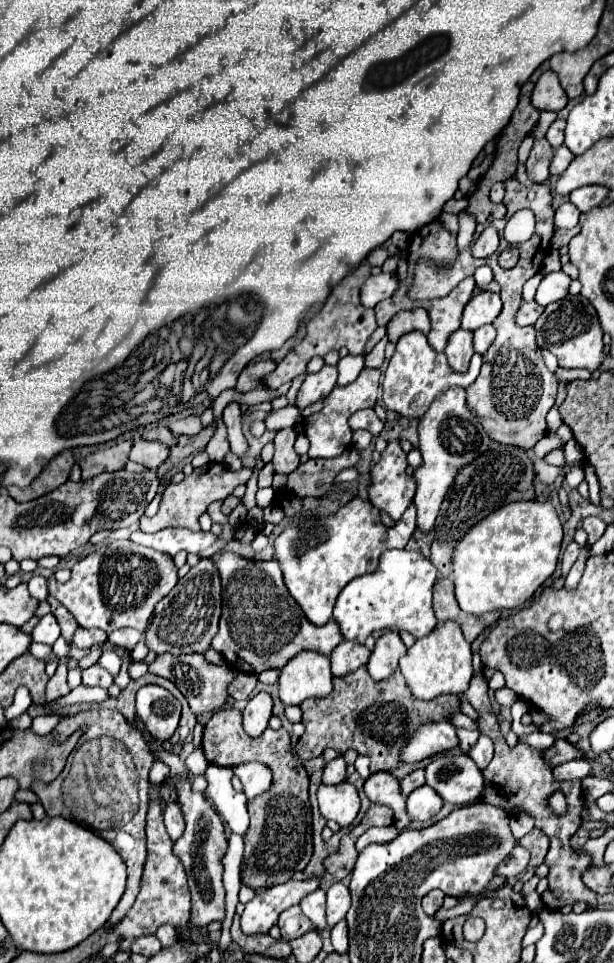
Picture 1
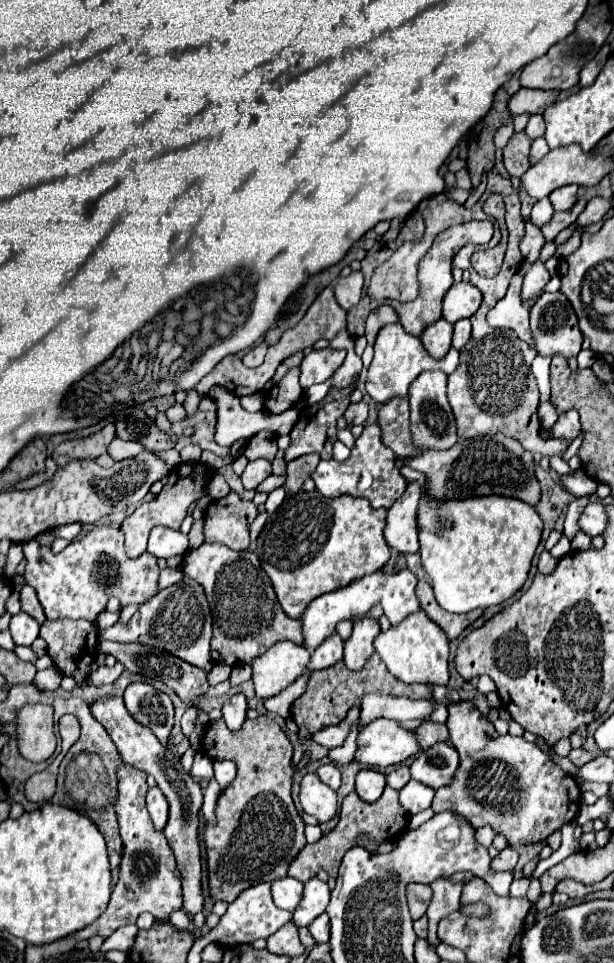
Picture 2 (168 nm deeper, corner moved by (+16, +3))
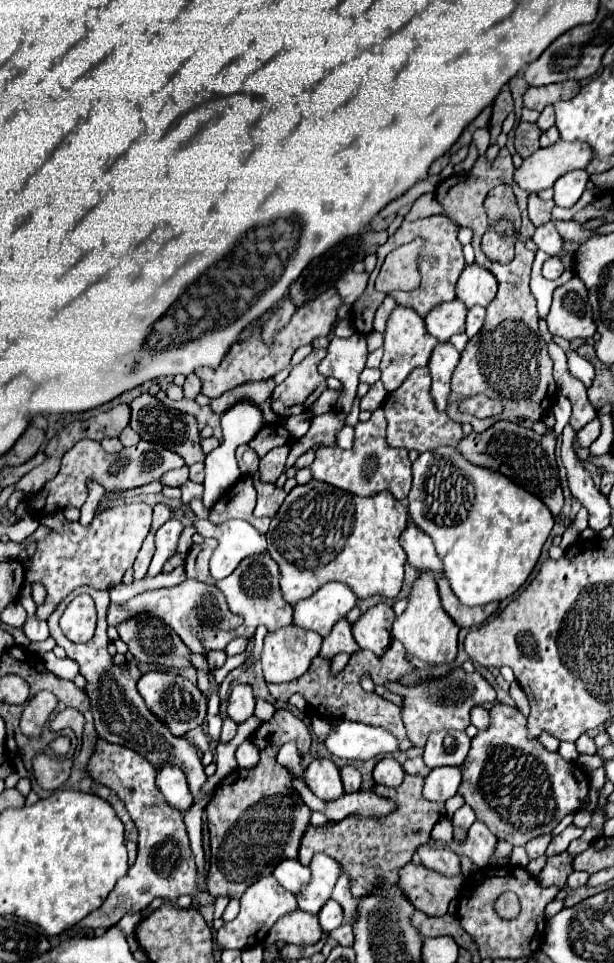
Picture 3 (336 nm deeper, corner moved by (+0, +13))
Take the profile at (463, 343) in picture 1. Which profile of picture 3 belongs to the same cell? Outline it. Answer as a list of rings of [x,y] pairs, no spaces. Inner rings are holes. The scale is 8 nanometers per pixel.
[[[454,299],[444,305],[436,305],[436,309],[432,309],[424,321],[426,321],[428,333],[444,343],[452,335],[464,333],[466,305],[460,299]]]

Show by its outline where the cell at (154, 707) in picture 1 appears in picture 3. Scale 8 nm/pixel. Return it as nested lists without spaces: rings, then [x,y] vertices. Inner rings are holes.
[[[150,671],[140,677],[138,693],[144,697],[148,709],[152,709],[152,713],[168,725],[168,729],[174,737],[186,735],[194,727],[202,725],[206,719],[206,705],[208,705],[206,695],[194,683],[184,679],[182,675],[168,673],[168,671]]]

